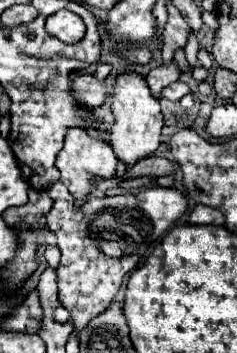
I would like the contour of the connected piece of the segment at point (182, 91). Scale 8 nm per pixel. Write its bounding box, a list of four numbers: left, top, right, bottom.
[158,81,190,101]

